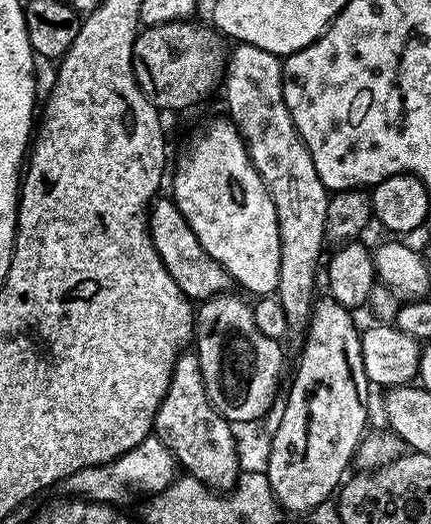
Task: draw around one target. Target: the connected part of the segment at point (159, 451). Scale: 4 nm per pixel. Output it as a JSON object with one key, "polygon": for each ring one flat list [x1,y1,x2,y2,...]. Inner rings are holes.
{"polygon":[[153,433,146,436,138,445,134,445,134,449,122,453,114,461,97,467,78,469,78,473,64,479,62,490,68,497,79,497,94,503,124,505,120,503,130,502,132,491,137,491,140,497,151,497,158,491,165,491,177,475,178,464,173,459,171,451,167,451,162,441]]}

